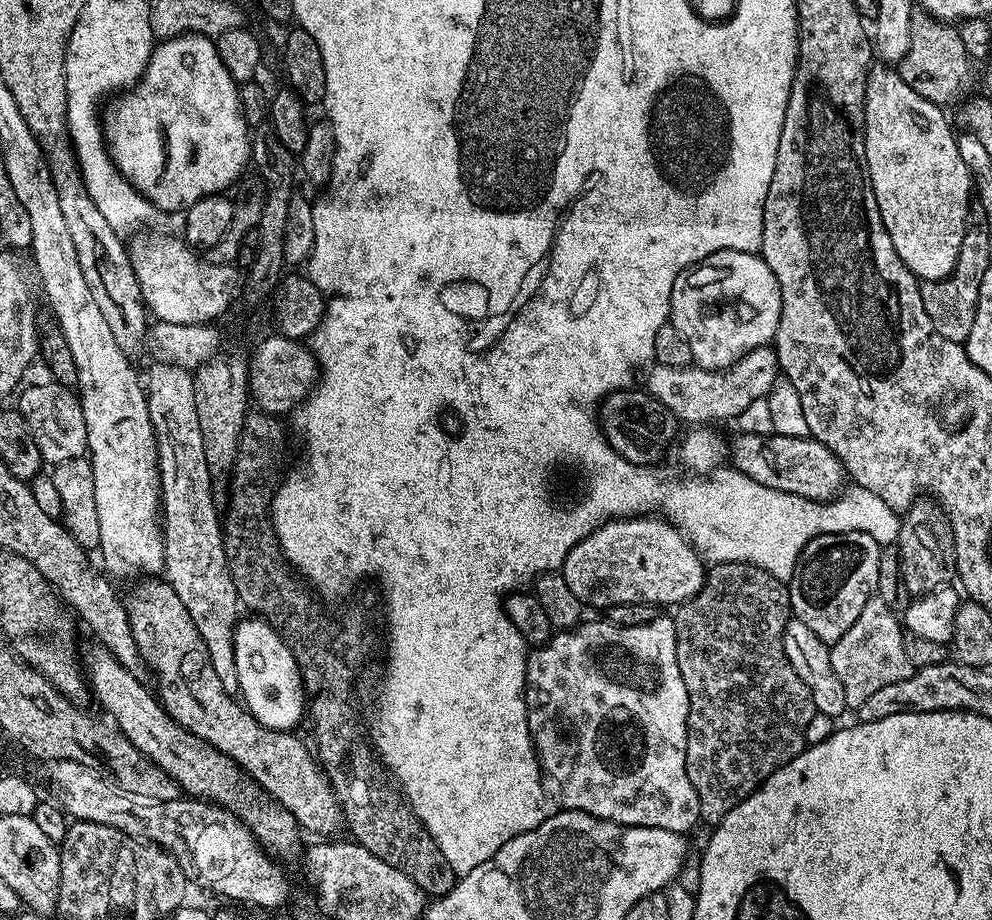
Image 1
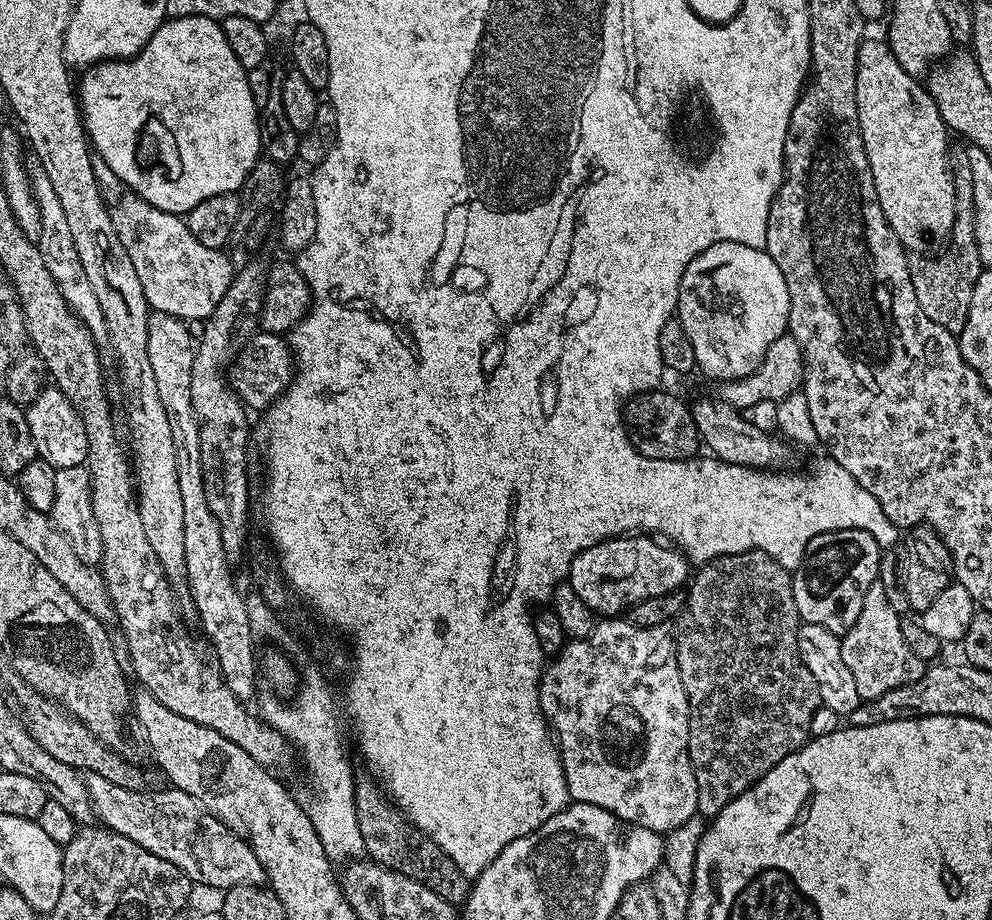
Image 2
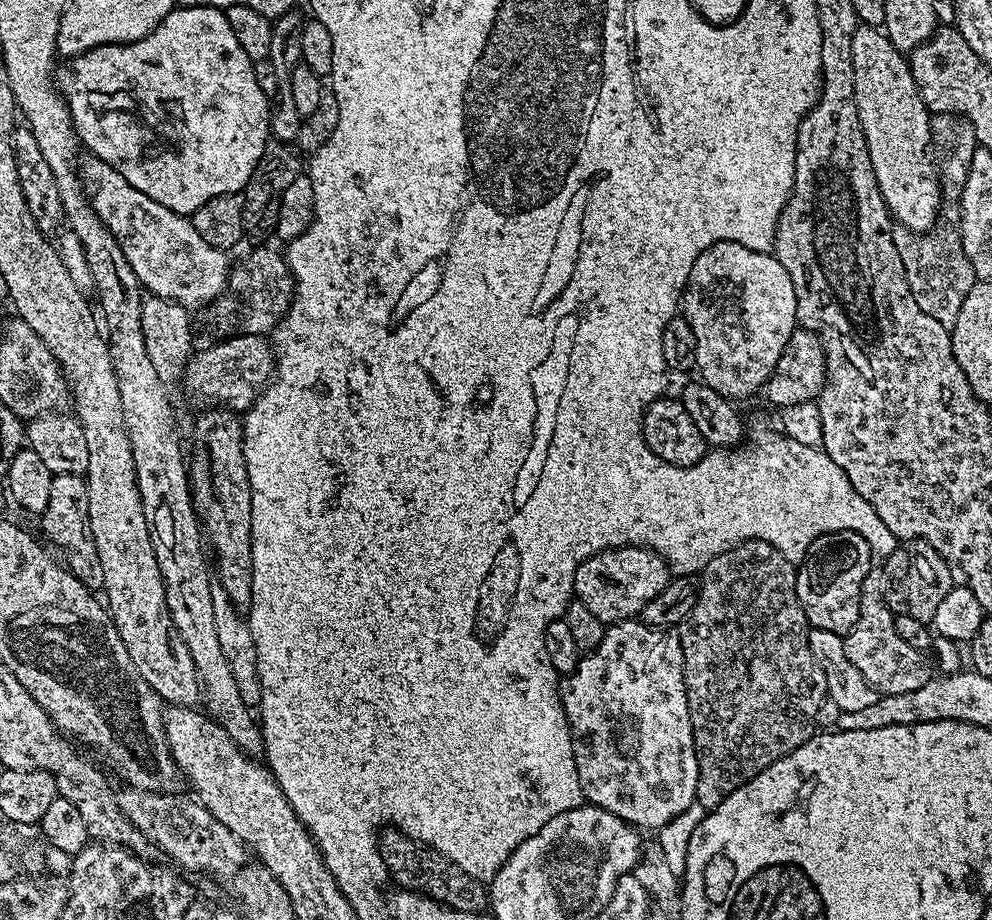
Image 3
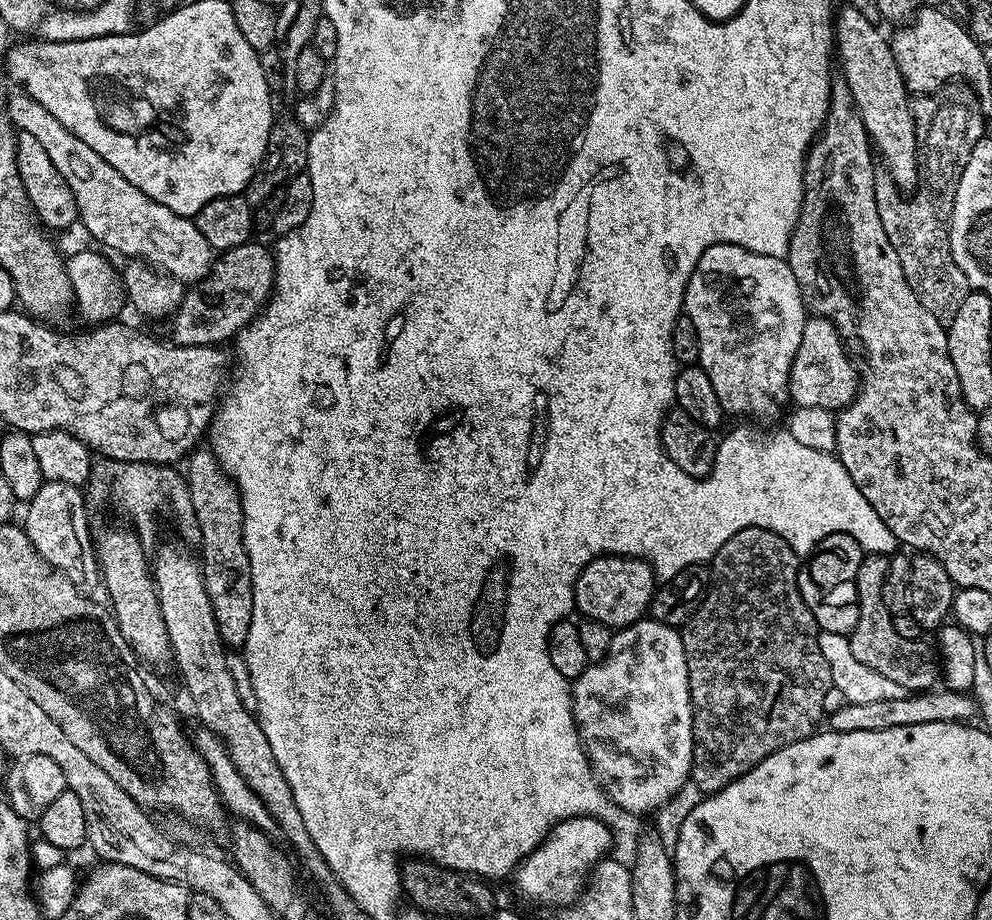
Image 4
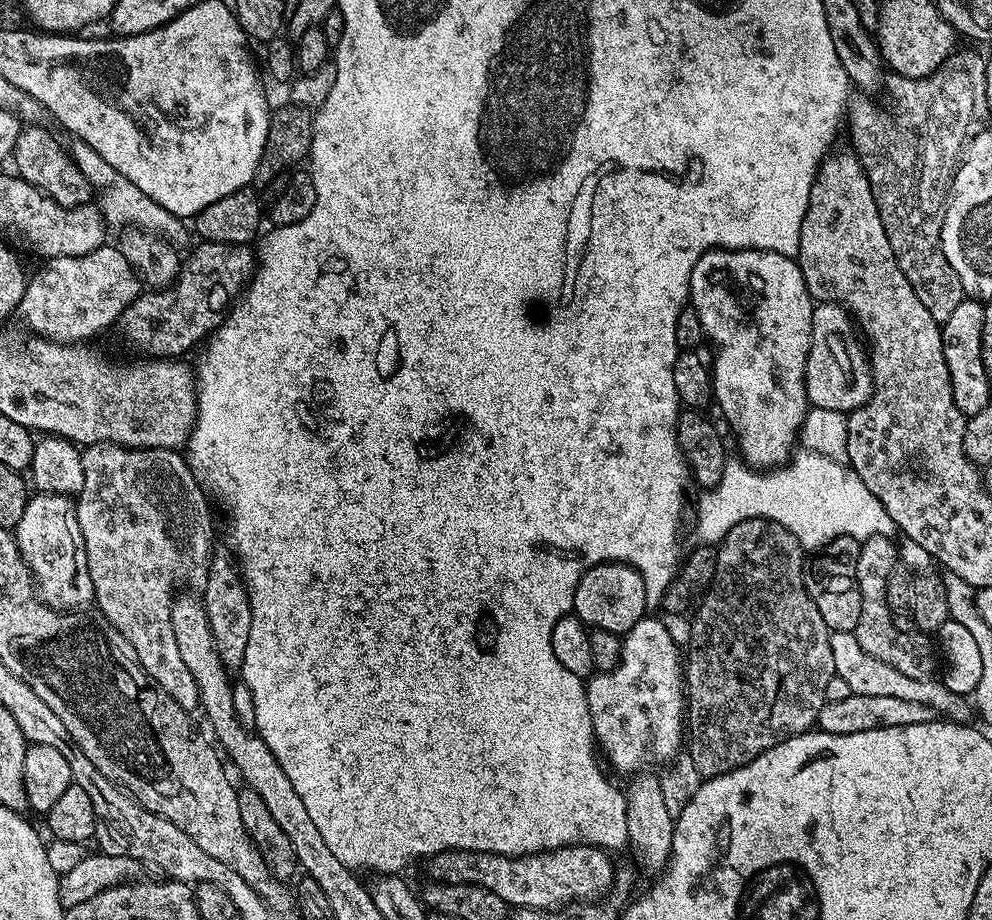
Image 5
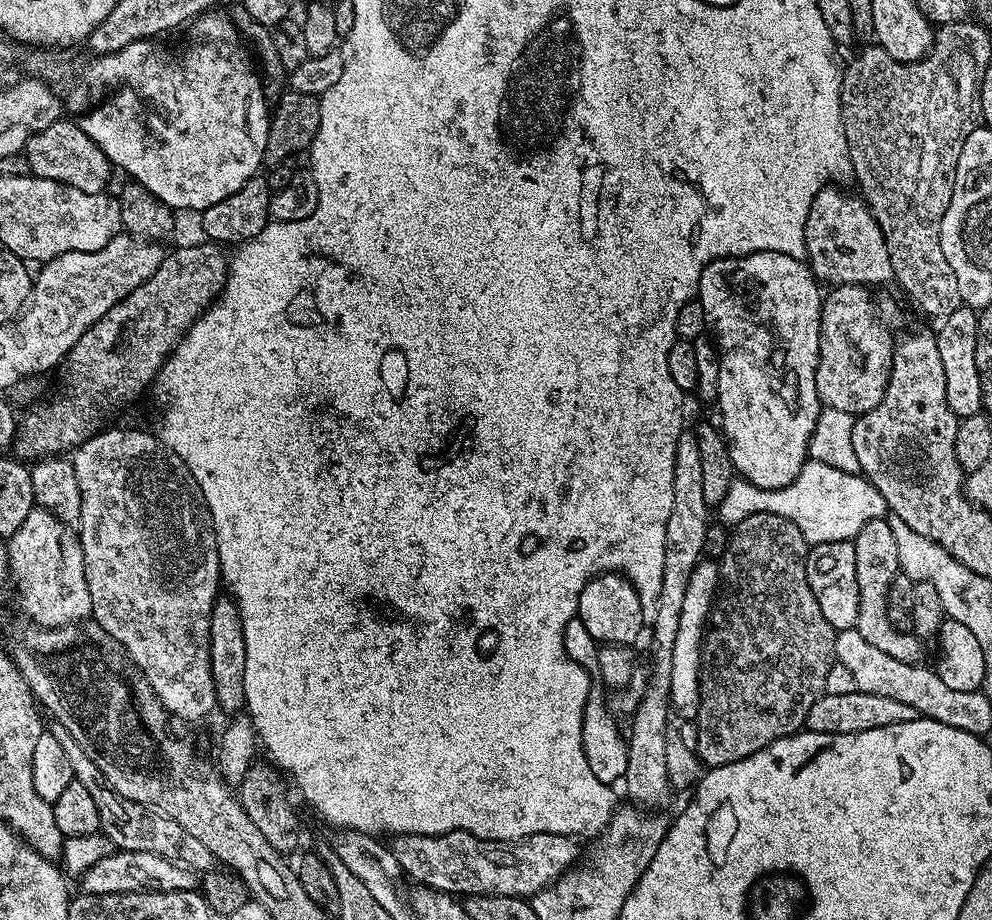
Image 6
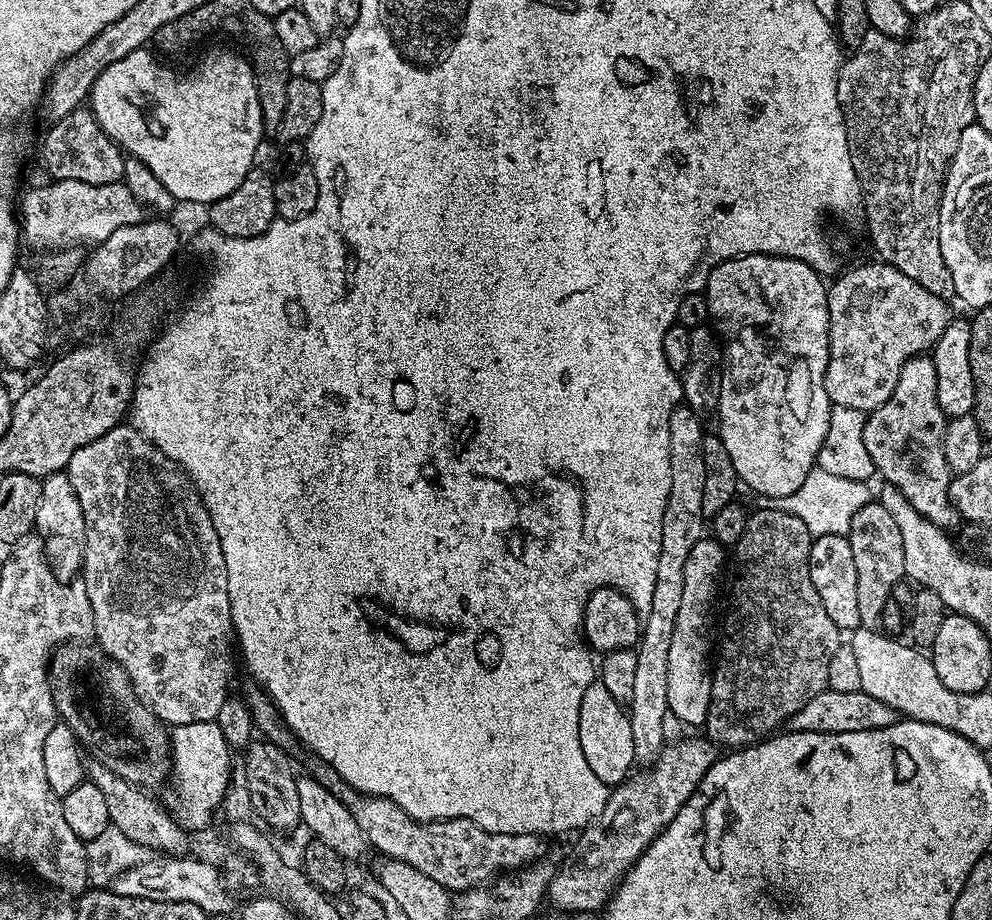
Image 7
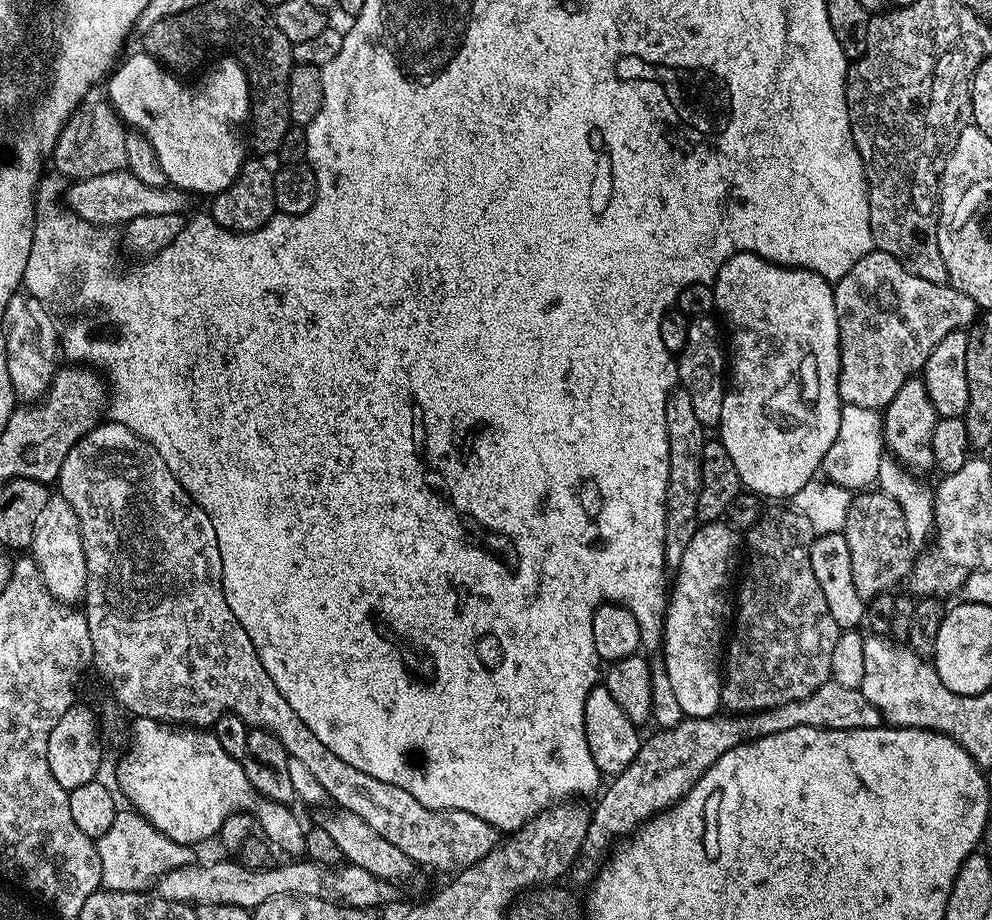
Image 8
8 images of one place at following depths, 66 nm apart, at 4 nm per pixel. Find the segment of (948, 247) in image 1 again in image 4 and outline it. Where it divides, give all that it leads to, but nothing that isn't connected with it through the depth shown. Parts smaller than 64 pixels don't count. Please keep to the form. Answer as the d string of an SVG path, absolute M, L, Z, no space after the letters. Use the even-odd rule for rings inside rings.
M847 2L841 3L841 8L839 5L834 12L834 50L838 55L839 65L841 62L844 66L842 78L850 86L850 94L854 94L856 109L866 126L868 139L878 153L879 159L880 156L884 159L883 167L888 171L897 188L912 190L917 187L916 179L919 181L922 176L922 157L918 151L918 120L914 115L914 104L912 108L911 102L908 101L910 99L908 86L898 70L898 62L894 62L889 37L883 36L876 27L877 25L870 18L854 10L854 6L850 6Z

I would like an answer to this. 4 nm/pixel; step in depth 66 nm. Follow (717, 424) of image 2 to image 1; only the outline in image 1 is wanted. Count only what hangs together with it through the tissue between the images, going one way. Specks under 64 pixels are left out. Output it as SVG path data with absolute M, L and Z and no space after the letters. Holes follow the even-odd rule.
M744 432L730 440L730 464L735 471L754 482L762 482L762 486L770 486L770 490L782 490L786 494L798 494L807 500L831 502L840 496L845 487L846 473L840 460L822 442L813 440L811 436L777 436L767 434L759 436L756 432Z

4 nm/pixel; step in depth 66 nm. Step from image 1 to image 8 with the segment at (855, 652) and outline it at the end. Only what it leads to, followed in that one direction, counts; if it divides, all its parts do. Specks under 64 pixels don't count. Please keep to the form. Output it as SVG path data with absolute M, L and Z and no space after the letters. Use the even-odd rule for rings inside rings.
M864 490L853 495L842 531L846 546L850 546L854 587L865 602L883 592L892 592L899 580L907 581L914 563L914 545L908 541L906 518L895 498L883 490Z

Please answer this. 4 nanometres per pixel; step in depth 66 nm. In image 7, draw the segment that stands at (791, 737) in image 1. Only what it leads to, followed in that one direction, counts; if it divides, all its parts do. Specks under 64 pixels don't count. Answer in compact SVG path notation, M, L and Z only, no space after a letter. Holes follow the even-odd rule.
M768 506L772 508L760 508L753 511L746 522L746 530L742 530L742 538L734 545L736 552L736 593L728 600L728 613L724 616L724 633L718 640L718 651L714 656L714 667L712 670L712 707L708 710L708 722L706 732L717 745L725 749L735 750L746 748L749 744L758 744L761 740L773 735L777 730L783 729L788 719L791 718L810 698L814 698L828 687L827 671L830 658L834 658L835 651L842 645L842 629L834 626L834 621L826 615L822 607L822 598L818 598L818 590L814 590L814 582L810 582L810 550L812 549L813 536L802 522L794 514L790 514L779 506Z

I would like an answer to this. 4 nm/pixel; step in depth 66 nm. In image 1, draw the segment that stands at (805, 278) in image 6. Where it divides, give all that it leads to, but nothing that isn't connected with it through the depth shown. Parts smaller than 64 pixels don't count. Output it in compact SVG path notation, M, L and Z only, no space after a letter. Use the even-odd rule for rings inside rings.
M722 250L702 258L697 264L690 265L682 274L678 274L670 294L668 314L678 334L682 334L686 342L690 342L690 354L699 367L728 368L755 348L771 345L775 341L781 310L782 298L778 282L770 266L766 266L764 257L754 252Z

